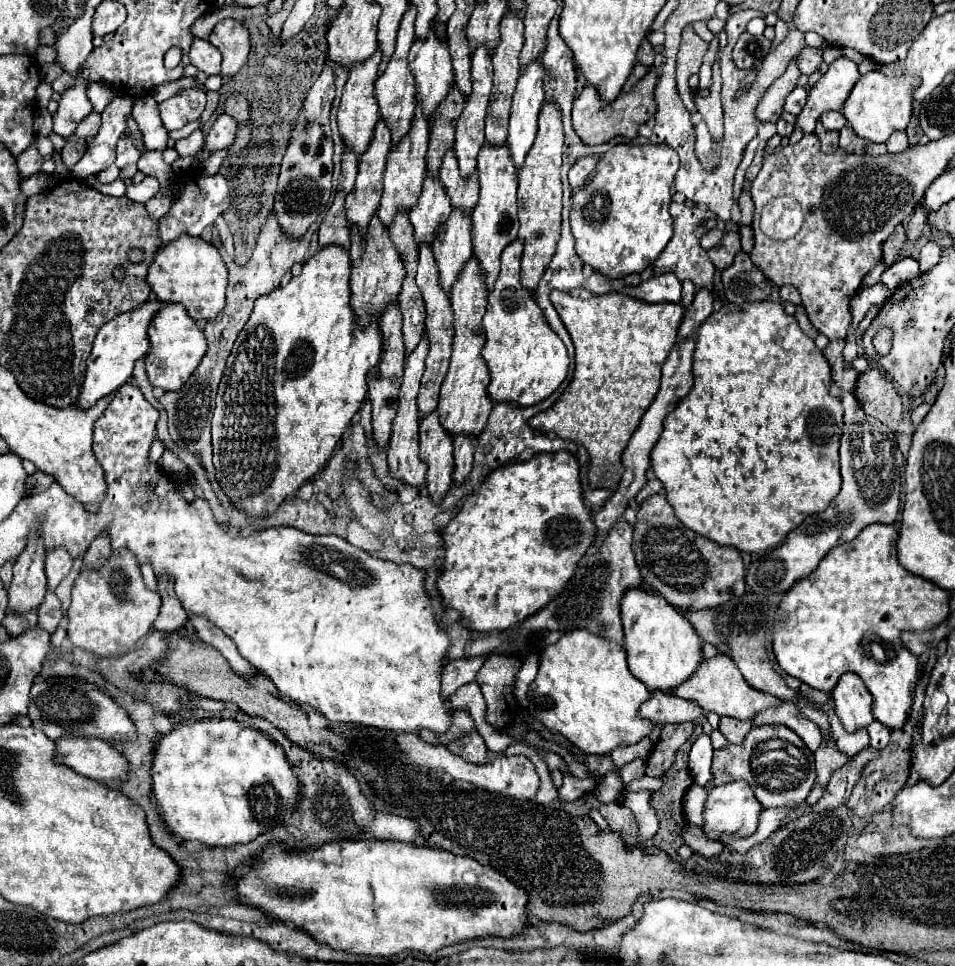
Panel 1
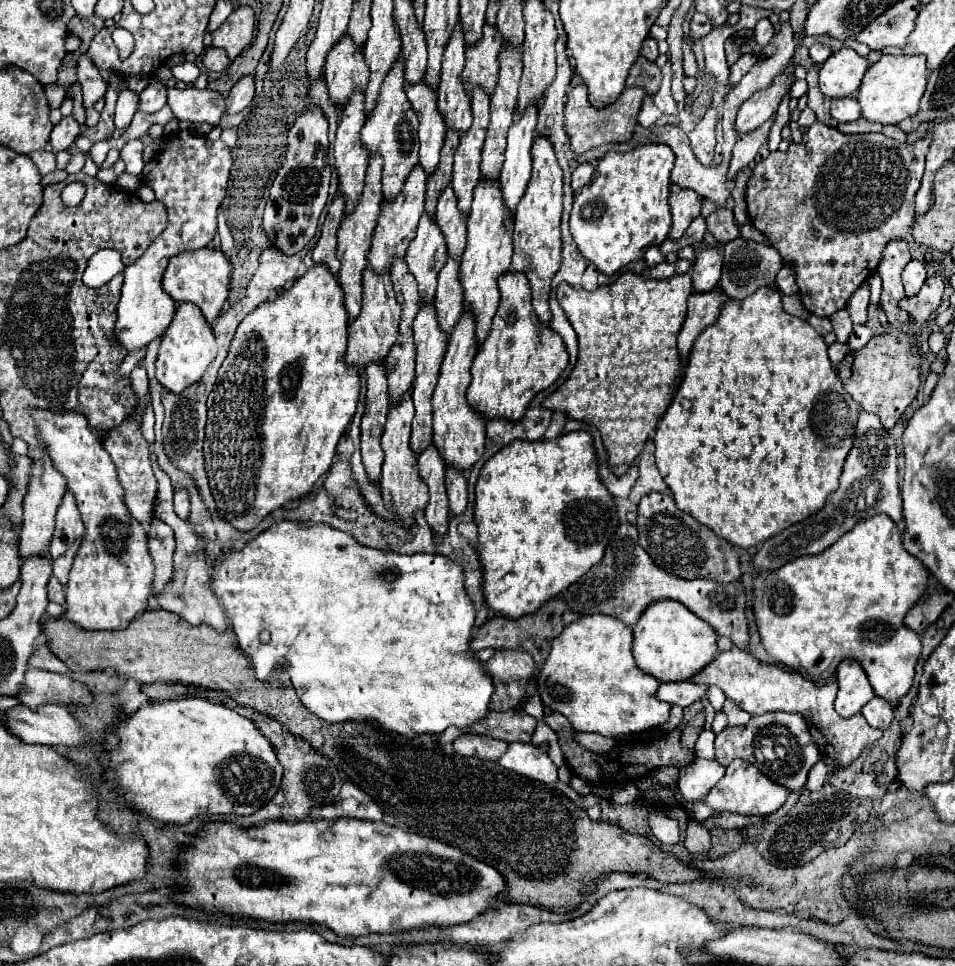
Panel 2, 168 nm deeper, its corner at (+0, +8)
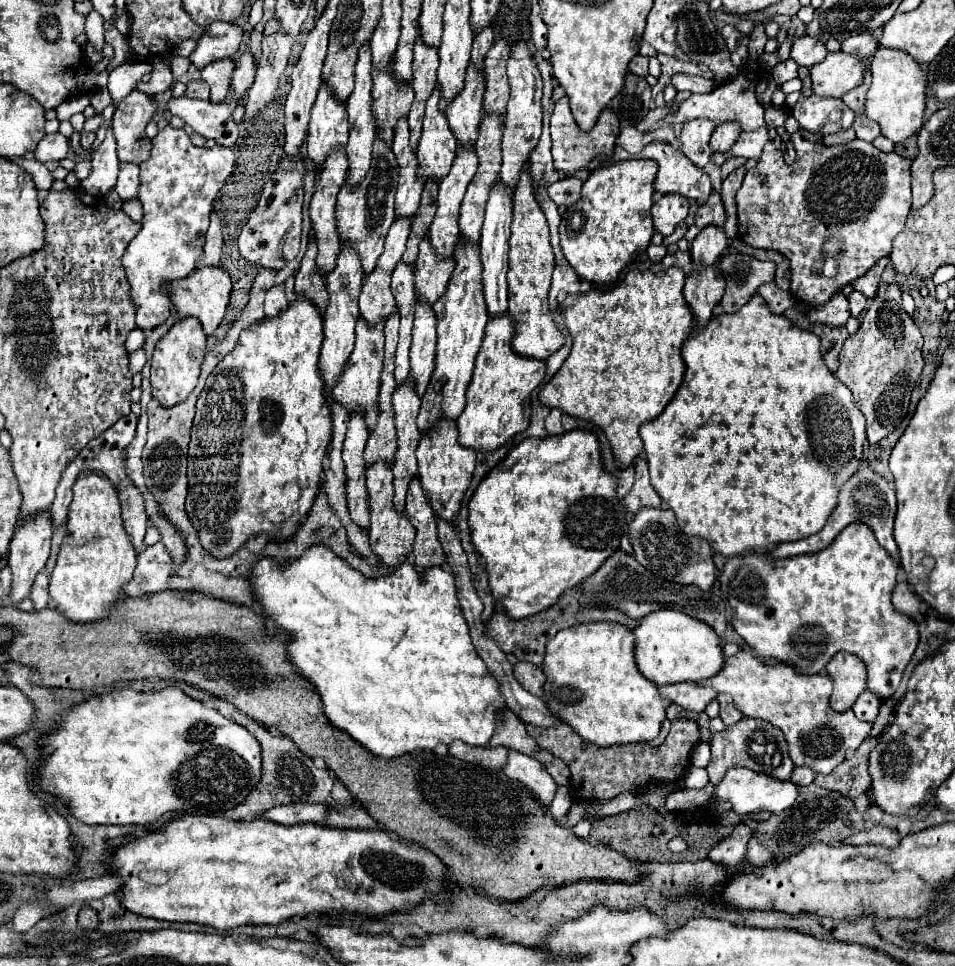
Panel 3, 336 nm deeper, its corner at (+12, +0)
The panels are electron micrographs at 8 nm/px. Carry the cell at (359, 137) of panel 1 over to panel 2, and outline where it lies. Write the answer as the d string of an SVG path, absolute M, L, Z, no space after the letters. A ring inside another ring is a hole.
M355 91L349 105L341 111L341 121L339 121L337 139L335 139L335 169L339 175L339 193L345 197L345 215L351 213L351 209L355 207L355 201L359 201L359 193L363 191L363 181L365 181L365 169L369 165L369 157L367 157L361 137L359 137L359 133L365 125L363 101L365 101L363 93Z

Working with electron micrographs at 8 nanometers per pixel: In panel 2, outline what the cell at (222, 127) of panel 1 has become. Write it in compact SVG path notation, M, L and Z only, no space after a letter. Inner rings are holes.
M243 75L231 89L227 97L227 113L239 113L243 111L255 95L255 75Z

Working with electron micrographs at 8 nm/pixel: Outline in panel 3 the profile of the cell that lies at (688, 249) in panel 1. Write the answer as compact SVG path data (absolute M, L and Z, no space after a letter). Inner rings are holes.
M663 195L659 201L653 203L651 215L655 223L655 231L663 237L669 237L675 227L687 217L689 213L689 199L679 195Z

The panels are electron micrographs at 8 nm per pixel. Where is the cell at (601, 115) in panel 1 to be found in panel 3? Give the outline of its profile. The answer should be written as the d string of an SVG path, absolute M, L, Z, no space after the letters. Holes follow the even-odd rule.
M563 97L555 103L555 109L553 109L553 119L551 119L551 141L553 141L553 163L555 163L555 169L565 173L565 175L573 175L575 171L583 169L591 159L595 159L597 155L605 153L605 155L613 155L613 149L615 149L615 141L617 141L617 135L619 135L619 119L617 115L607 107L601 111L599 115L599 121L597 125L591 129L591 131L581 131L577 127L577 123L573 121L573 115L571 115L571 109L569 109L569 99Z

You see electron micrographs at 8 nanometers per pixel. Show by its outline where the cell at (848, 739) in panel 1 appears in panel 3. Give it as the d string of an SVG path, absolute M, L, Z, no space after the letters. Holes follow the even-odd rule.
M739 651L737 655L727 657L721 671L711 679L701 681L701 685L729 695L745 717L759 717L779 727L787 737L795 767L807 765L821 775L829 775L841 765L845 761L845 751L855 751L871 731L871 723L859 721L853 711L835 713L829 707L833 689L829 675L803 675L783 663L767 665L751 651Z

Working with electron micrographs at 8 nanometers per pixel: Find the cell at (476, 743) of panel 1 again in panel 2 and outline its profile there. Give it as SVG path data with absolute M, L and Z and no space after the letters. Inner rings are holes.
M465 733L453 741L453 749L465 757L479 757L479 759L497 761L507 751L507 743L497 741L489 735Z

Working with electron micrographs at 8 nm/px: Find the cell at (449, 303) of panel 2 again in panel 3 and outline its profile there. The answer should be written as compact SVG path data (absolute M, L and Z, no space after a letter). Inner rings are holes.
M419 301L415 309L413 343L409 355L411 355L411 373L415 373L415 385L421 397L435 371L435 347L437 347L437 315L429 303Z

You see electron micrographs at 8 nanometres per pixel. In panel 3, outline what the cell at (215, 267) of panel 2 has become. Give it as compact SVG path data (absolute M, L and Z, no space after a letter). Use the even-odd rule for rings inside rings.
M201 267L183 279L165 281L163 289L165 289L165 295L171 299L179 317L189 317L189 315L197 317L203 325L205 335L213 335L213 331L219 327L225 315L225 307L231 293L231 277L221 267Z

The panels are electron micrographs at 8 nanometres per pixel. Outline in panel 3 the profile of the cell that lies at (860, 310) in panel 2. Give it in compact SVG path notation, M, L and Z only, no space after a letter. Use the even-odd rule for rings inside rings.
M859 291L849 293L849 295L847 295L847 301L849 301L849 307L851 307L851 315L853 315L853 317L859 317L861 311L865 309L865 303L867 303L867 299L865 299Z

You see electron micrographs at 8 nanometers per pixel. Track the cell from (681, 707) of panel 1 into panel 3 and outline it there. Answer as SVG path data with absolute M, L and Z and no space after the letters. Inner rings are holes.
M677 683L677 685L663 685L659 687L659 695L669 699L671 703L681 705L687 711L701 713L709 705L711 699L717 697L717 693L711 693L707 687L699 687L697 683Z

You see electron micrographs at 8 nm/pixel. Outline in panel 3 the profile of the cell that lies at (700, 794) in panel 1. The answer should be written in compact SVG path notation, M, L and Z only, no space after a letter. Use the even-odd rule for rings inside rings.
M689 767L687 773L683 775L683 779L679 781L679 785L683 789L703 789L707 783L709 783L707 771L699 769L699 767Z

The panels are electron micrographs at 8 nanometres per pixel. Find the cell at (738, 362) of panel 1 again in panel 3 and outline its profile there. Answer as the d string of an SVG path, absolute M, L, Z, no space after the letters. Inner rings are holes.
M755 293L737 313L723 313L719 317L713 317L703 329L699 329L699 333L691 333L683 343L681 355L685 361L685 377L681 387L677 389L675 397L665 407L665 411L657 419L641 427L651 485L667 503L667 507L677 515L679 527L689 535L699 535L707 539L711 543L713 553L721 553L725 557L739 555L745 549L769 551L783 541L797 541L819 533L819 529L823 529L827 517L837 505L839 485L843 485L843 481L851 477L851 473L855 473L857 461L863 459L863 445L867 441L865 421L863 417L859 417L859 411L851 401L851 391L843 383L839 383L833 373L823 365L819 337L815 333L801 331L785 315L771 313L765 299Z

